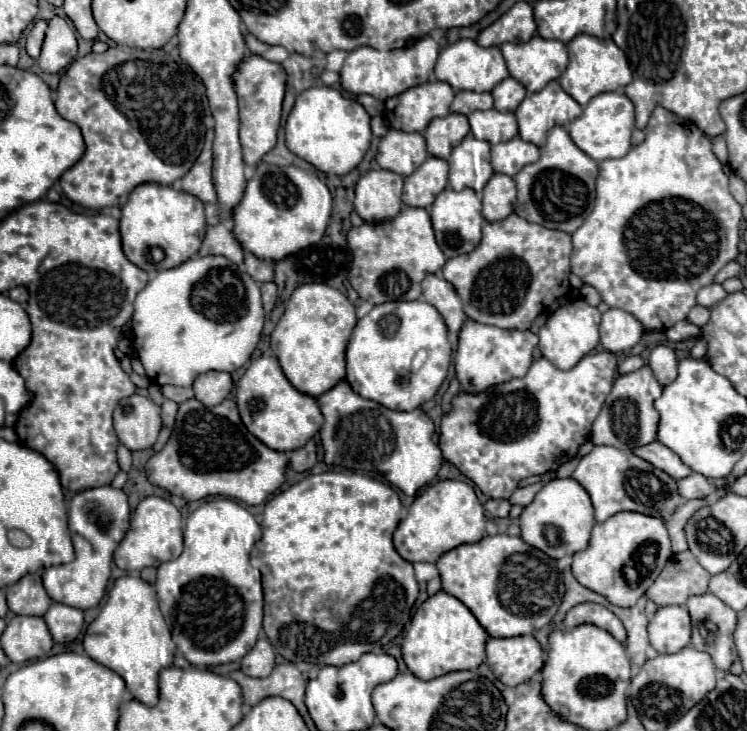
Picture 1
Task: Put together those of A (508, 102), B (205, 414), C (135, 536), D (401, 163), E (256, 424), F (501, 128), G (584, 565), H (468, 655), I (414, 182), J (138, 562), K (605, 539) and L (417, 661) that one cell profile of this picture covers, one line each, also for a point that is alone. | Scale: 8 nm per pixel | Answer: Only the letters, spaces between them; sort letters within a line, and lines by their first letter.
A
B
C J
D
E
F
G K
H L
I

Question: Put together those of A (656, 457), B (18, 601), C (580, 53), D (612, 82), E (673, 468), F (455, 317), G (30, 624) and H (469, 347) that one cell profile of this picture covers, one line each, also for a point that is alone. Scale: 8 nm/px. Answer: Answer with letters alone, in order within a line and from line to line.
A E
B
C D
F
G
H

